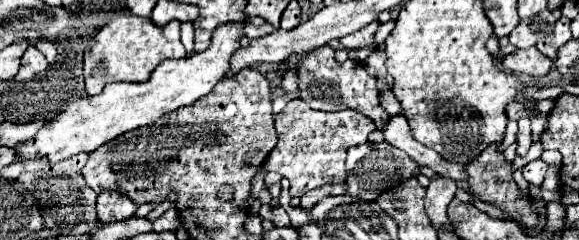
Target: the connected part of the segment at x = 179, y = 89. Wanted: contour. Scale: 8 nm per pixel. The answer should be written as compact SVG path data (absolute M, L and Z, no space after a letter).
M246 21L224 23L218 25L212 33L210 47L192 53L184 59L166 59L162 61L156 71L144 83L110 83L104 87L102 93L94 97L84 97L66 107L64 113L48 121L30 141L16 145L18 159L32 159L32 157L50 157L50 161L62 161L72 157L80 151L94 151L104 143L134 131L142 125L154 123L158 117L194 103L196 99L204 97L212 87L226 77L230 69L230 59L240 47L240 39L244 37Z

